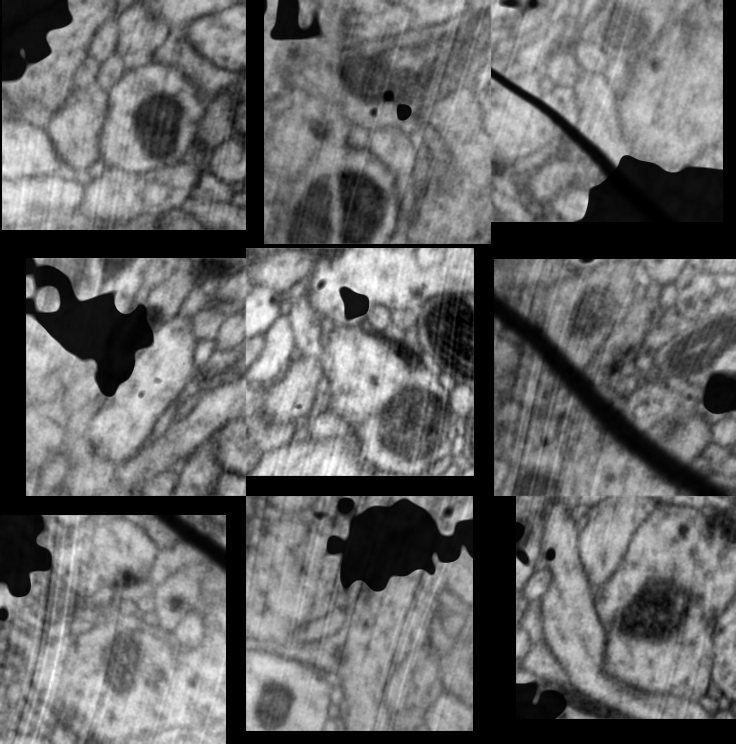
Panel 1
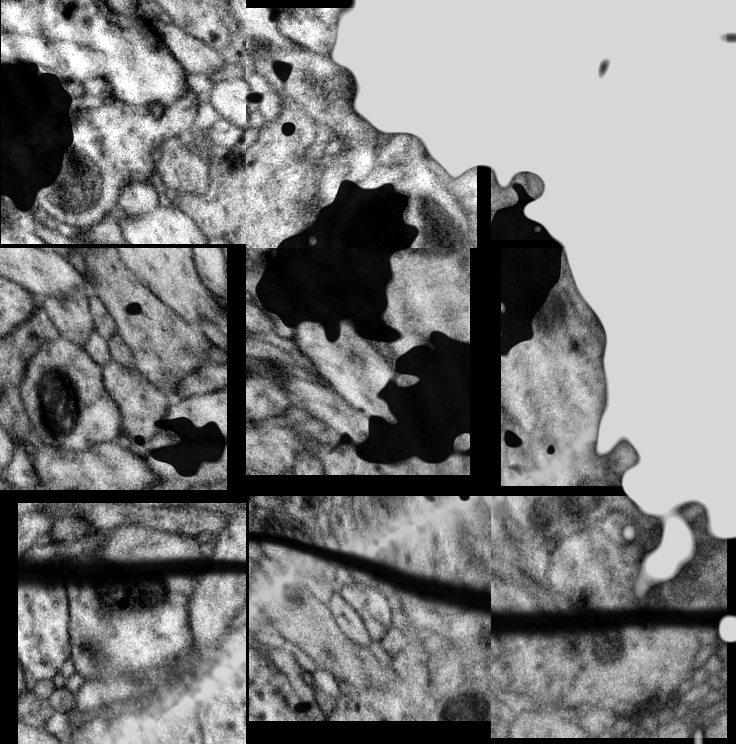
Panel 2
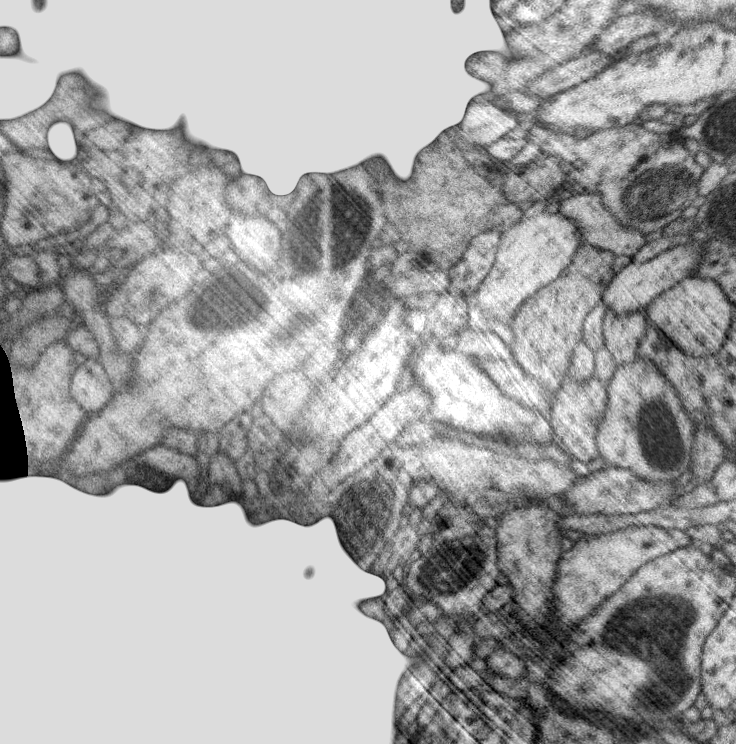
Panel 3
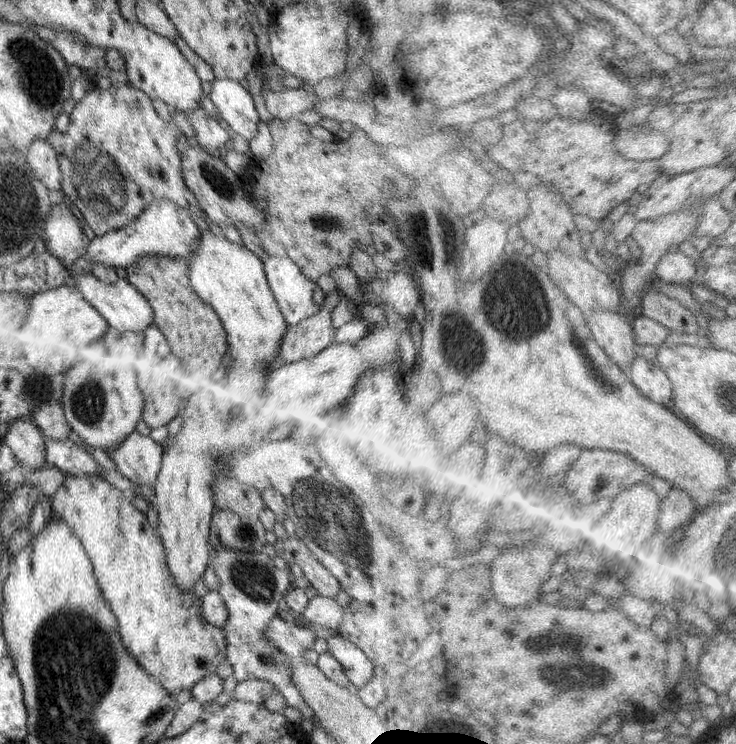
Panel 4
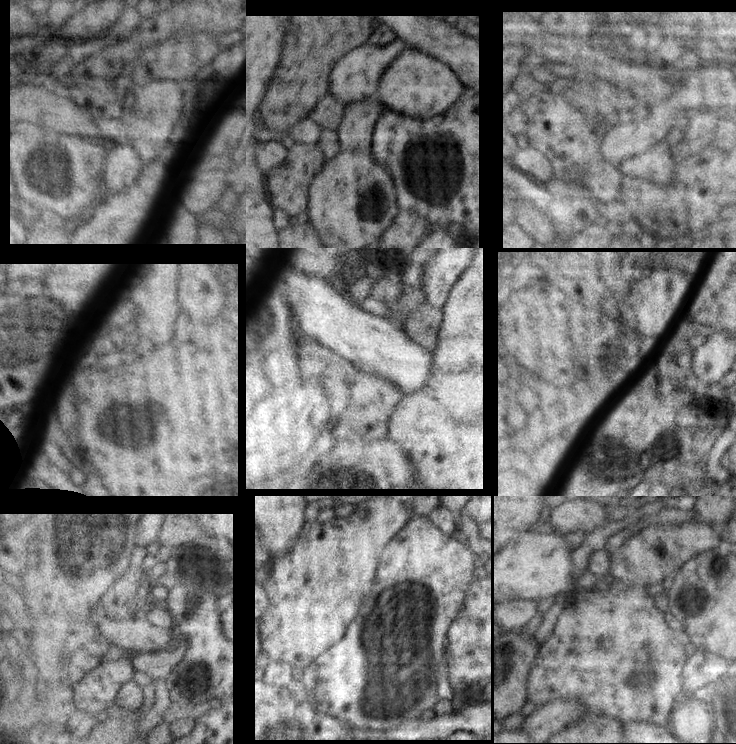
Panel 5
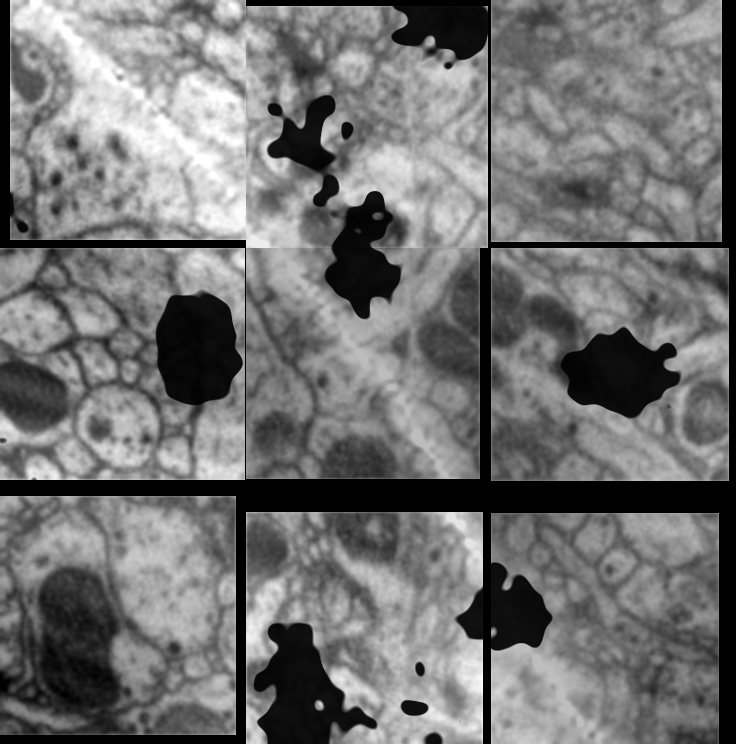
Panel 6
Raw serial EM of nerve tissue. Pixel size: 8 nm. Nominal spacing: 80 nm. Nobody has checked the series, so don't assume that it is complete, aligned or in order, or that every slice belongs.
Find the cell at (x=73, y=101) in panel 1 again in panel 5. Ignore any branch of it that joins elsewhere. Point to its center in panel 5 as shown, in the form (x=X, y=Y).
(x=289, y=185)

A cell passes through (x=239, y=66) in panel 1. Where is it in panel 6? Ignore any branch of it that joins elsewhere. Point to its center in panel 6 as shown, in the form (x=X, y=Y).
(x=27, y=325)

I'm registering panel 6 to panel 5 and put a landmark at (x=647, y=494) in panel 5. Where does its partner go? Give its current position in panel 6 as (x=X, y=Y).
(x=321, y=251)

